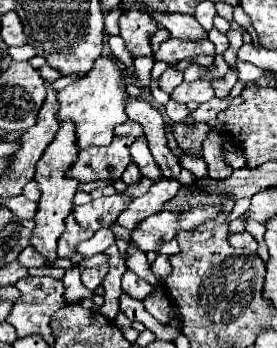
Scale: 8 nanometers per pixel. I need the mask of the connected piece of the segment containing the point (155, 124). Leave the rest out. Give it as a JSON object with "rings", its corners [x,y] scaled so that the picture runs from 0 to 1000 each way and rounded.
{"rings":[[[462,279],[455,296],[455,330],[469,348],[491,348],[520,365],[520,388],[534,399],[534,422],[556,445],[556,463],[578,474],[592,509],[606,514],[643,514],[650,526],[700,526],[708,509],[671,491],[635,445],[614,434],[606,405],[599,405],[599,359],[592,359],[592,336],[585,325],[534,296],[527,284],[498,284],[498,279]]]}

